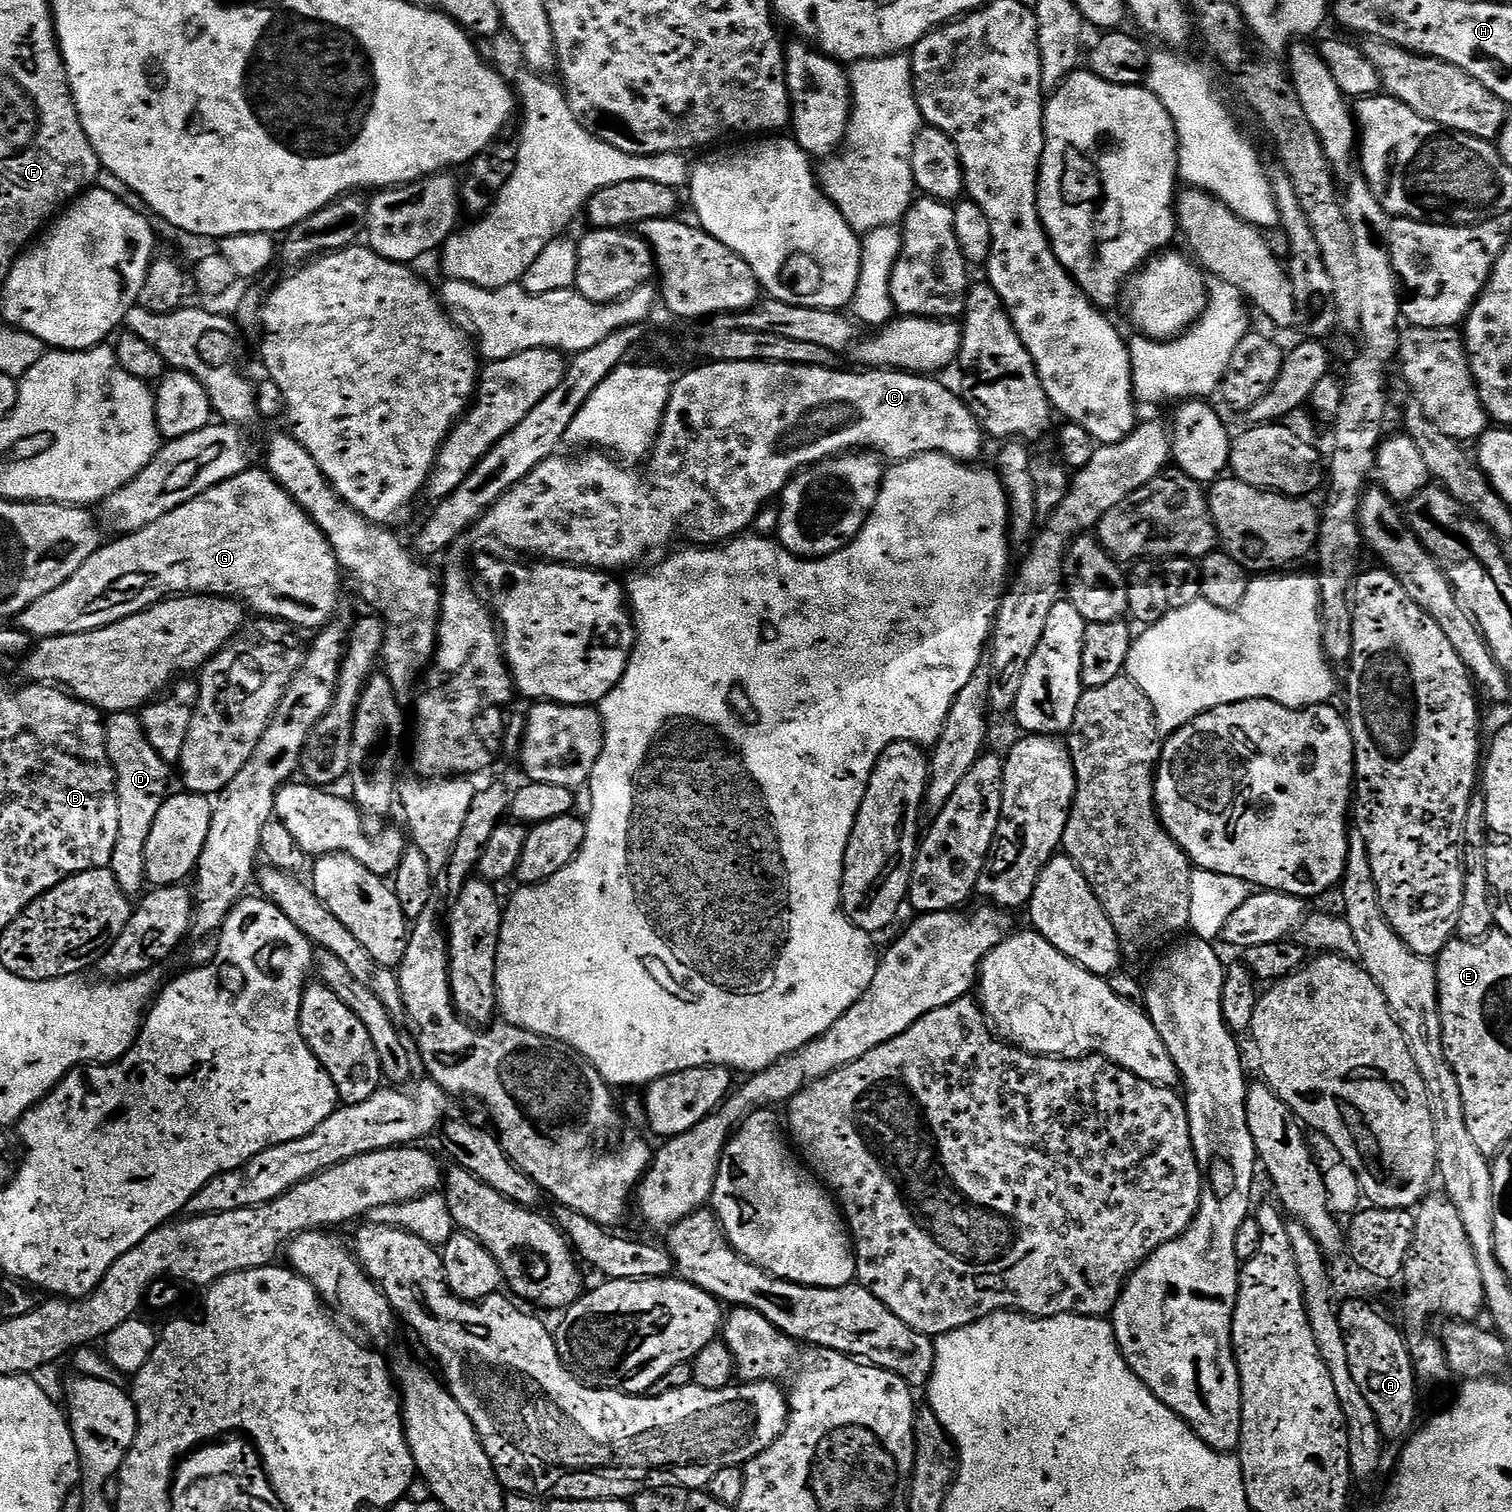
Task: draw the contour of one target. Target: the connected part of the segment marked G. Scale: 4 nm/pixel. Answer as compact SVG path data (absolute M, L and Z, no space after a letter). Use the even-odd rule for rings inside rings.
M251 466L242 474L231 476L229 480L221 481L220 484L214 485L193 498L192 501L170 510L164 517L158 518L158 522L154 522L137 532L121 535L119 538L116 538L113 544L105 543L65 584L59 584L54 590L50 590L50 594L42 594L42 598L38 598L38 602L26 606L26 610L22 610L18 617L19 628L33 638L69 636L79 632L93 632L99 628L110 626L119 620L130 618L139 612L145 612L148 607L165 599L169 594L236 597L243 601L251 611L253 608L256 611L253 613L259 614L261 617L283 620L297 629L314 628L313 630L320 630L324 628L335 617L332 615L335 614L336 607L340 604L340 576L342 577L342 569L338 558L335 556L335 551L323 530L304 512L302 506L298 504L295 498L273 478L271 472L263 467L260 468Z

